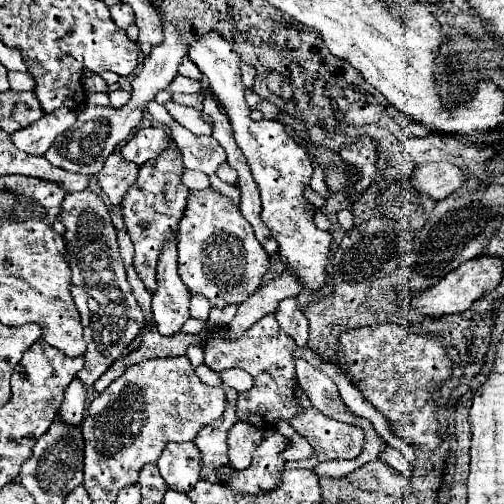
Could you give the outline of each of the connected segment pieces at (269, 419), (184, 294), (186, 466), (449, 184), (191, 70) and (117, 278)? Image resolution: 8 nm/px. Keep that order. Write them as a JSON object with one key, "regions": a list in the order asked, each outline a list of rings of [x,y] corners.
{"regions":[[[[269,314],[255,322],[247,334],[241,340],[229,342],[215,338],[205,348],[205,364],[211,370],[227,370],[227,368],[241,368],[249,372],[255,380],[255,386],[249,392],[239,394],[237,400],[237,416],[241,422],[249,422],[253,426],[261,426],[261,430],[275,428],[277,420],[289,420],[293,428],[303,434],[309,444],[313,446],[314,455],[302,461],[288,461],[284,469],[312,470],[316,464],[332,460],[353,460],[363,450],[363,430],[351,424],[337,422],[333,418],[327,418],[319,410],[313,408],[311,400],[303,392],[303,388],[297,382],[295,376],[295,358],[293,352],[297,350],[293,338],[289,338],[285,332],[281,332],[279,322],[275,320],[275,314]]],[[[169,236],[157,262],[157,290],[153,292],[153,320],[163,336],[177,334],[189,318],[189,290],[177,274],[177,236]]],[[[169,442],[157,466],[171,490],[189,492],[199,480],[201,456],[193,442]]],[[[431,162],[417,166],[413,172],[413,186],[435,200],[447,198],[461,190],[465,178],[463,170],[451,162]]],[[[185,56],[183,58],[183,62],[181,62],[181,66],[179,66],[179,74],[181,76],[189,76],[189,78],[195,78],[195,80],[201,80],[203,78],[203,74],[199,72],[199,68]]],[[[91,190],[67,194],[61,206],[61,220],[67,228],[63,238],[71,270],[69,292],[81,314],[87,342],[85,366],[77,378],[81,378],[85,386],[93,386],[93,382],[121,356],[123,348],[139,334],[139,324],[145,320],[127,282],[117,248],[117,234],[103,200]]]]}

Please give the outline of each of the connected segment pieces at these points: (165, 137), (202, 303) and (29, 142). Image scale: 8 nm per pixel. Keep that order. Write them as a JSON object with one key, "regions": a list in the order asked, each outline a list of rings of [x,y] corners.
{"regions":[[[[141,128],[121,148],[121,154],[129,162],[135,162],[141,166],[147,160],[155,160],[161,152],[169,148],[169,144],[171,144],[171,138],[163,128]]],[[[197,294],[191,296],[191,318],[197,318],[197,320],[205,320],[209,316],[209,302]]],[[[71,108],[55,110],[51,114],[45,114],[43,118],[33,122],[31,126],[13,132],[11,142],[27,154],[43,156],[49,150],[49,146],[53,144],[53,140],[63,130],[67,130],[75,122],[75,118],[77,118],[77,112]]]]}

